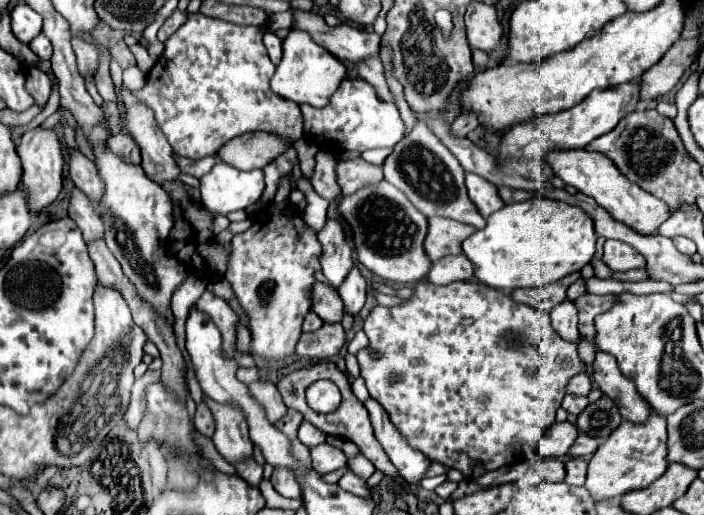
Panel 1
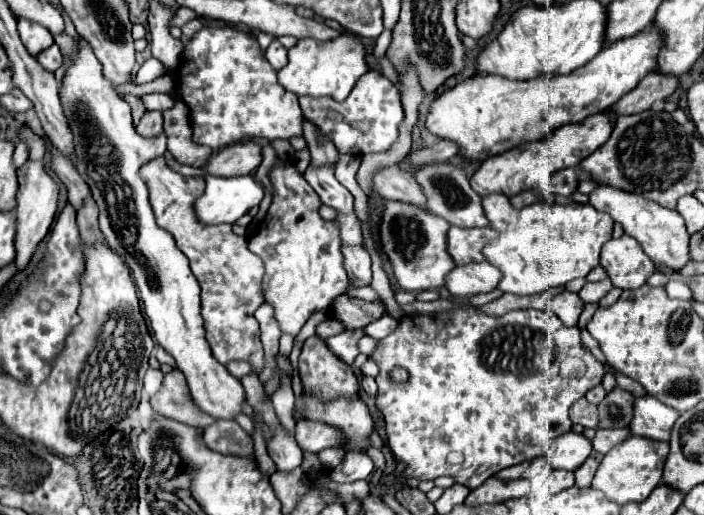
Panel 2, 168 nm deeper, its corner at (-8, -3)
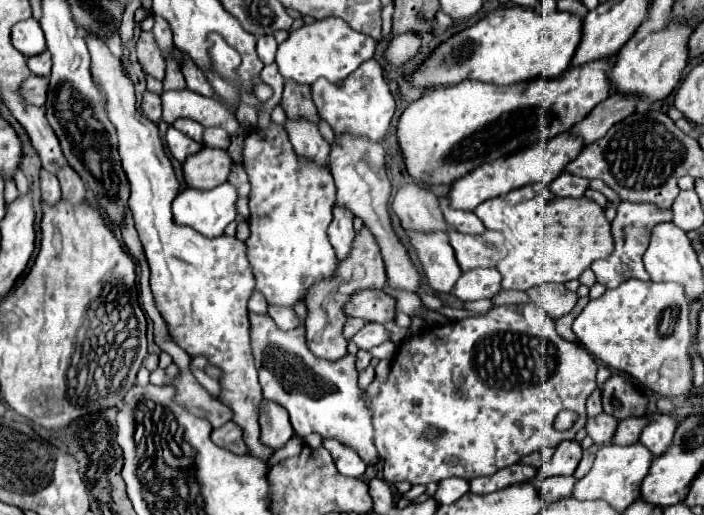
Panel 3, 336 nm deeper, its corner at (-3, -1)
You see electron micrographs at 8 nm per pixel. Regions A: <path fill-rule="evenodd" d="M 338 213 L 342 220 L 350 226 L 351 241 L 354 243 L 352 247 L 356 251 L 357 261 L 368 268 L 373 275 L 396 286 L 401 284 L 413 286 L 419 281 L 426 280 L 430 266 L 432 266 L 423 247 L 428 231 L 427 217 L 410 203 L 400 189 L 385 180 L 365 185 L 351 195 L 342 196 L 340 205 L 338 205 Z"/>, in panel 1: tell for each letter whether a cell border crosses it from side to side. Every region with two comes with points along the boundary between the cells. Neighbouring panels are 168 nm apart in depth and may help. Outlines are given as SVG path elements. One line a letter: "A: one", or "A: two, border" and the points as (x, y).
A: one

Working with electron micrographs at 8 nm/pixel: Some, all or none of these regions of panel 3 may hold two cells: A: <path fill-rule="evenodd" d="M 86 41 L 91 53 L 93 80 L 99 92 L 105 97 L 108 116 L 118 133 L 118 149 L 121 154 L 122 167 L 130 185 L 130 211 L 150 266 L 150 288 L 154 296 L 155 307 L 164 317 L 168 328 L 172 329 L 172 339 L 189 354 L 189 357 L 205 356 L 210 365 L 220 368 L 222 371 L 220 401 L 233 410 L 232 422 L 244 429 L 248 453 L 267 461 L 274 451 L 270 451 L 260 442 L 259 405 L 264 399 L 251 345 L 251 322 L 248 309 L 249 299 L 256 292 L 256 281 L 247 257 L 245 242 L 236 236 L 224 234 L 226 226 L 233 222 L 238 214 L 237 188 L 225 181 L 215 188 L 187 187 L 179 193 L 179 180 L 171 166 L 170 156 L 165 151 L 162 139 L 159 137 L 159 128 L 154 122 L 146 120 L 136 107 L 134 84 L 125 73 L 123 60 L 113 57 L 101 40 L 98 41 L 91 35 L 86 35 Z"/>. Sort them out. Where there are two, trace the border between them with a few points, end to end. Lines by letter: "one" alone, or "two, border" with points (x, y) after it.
A: two, border (180, 193), (171, 203), (172, 217), (178, 223), (192, 227), (209, 237), (223, 234)

